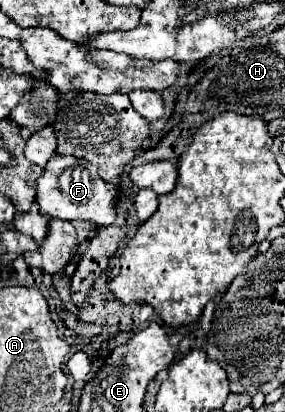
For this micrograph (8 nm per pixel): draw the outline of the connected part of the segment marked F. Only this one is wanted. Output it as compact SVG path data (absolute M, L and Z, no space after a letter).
M53 154L43 174L37 178L39 212L61 220L89 220L97 226L109 226L115 220L115 196L117 188L105 184L93 164L75 156Z

